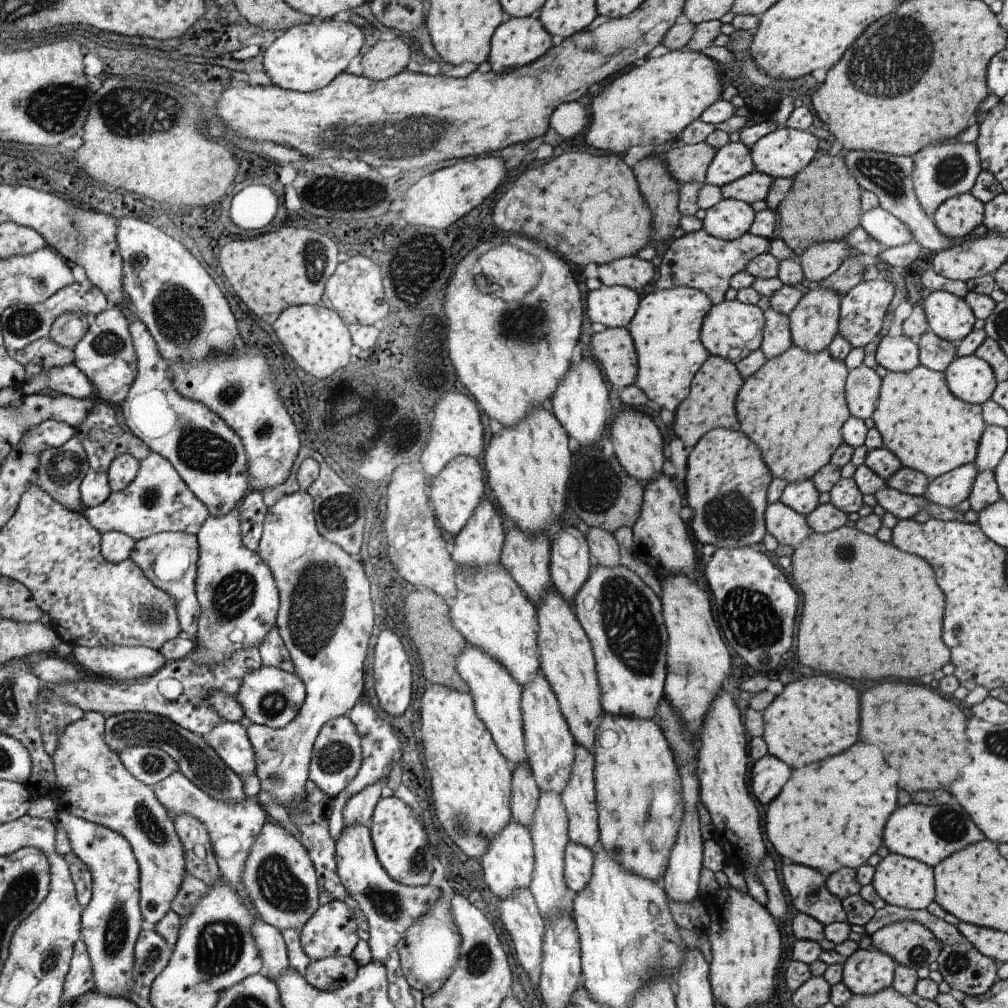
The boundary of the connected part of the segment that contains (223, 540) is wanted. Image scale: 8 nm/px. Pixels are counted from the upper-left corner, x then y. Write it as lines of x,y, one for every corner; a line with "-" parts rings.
238,507
233,508
232,511
228,512
224,516
209,516
206,519
204,526
201,527
201,530
197,534
198,544
202,544
202,560
197,560
197,582
196,582
196,591
197,599
202,600
202,620
198,622
198,632
196,636
196,647
190,653
191,657
194,657
194,662
200,666
201,670
205,670
208,666
218,666
222,660
229,659
233,656
234,652
238,653
238,650
242,650
246,655
247,651
245,649
250,648
250,646
259,646
265,642
265,639
268,638
269,632
273,630
274,626
277,624
277,614
280,610
280,589
277,587
276,578
273,576
273,570
257,552
252,552
249,548
246,548
244,541
242,540
241,533
241,512
238,512

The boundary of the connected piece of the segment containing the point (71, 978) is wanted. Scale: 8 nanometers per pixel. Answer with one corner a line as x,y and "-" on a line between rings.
79,940
73,952
73,962
69,972
62,996
62,1005
74,1002
76,996
82,996
94,989
94,974
92,962
88,956
88,948
84,940

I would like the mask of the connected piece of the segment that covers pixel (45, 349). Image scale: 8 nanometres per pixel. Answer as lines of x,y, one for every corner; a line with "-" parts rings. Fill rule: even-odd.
46,336
24,346
13,357
25,368
25,380
32,380
42,372
48,374
52,368
72,364
75,354

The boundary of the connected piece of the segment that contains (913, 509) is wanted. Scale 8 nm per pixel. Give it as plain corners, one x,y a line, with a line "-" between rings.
886,484
875,494
878,504
899,520
912,519
920,510
928,506
924,495
910,495
896,490

